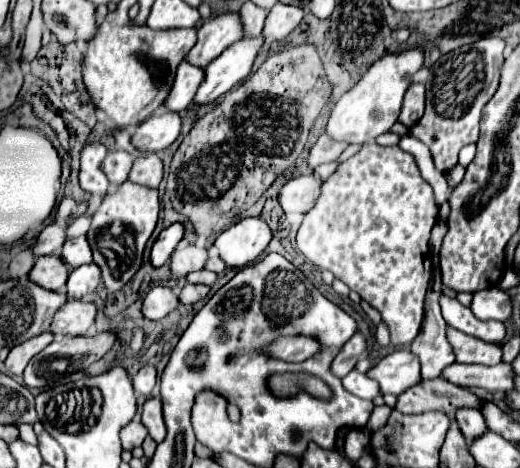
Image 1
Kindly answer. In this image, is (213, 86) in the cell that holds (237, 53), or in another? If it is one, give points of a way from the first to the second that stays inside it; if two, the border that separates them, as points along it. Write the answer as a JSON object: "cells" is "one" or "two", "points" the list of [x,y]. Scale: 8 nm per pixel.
{"cells":"one","points":[[213,78]]}

